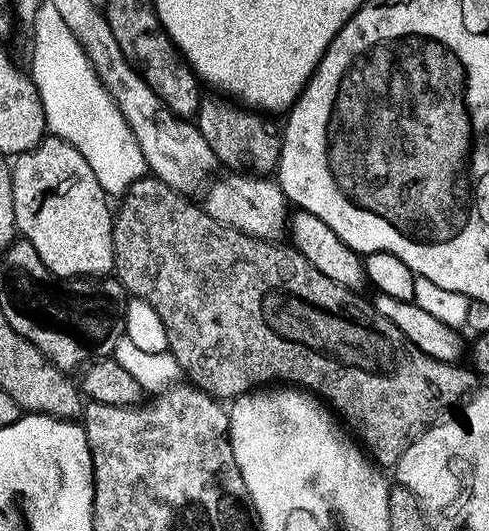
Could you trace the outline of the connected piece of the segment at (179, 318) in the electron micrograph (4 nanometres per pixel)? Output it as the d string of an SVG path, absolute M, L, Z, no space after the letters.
M146 174L146 175L144 175L144 176L142 176L142 177L140 177L140 179L139 179L139 180L137 180L137 181L136 181L136 182L134 182L134 183L133 183L133 184L132 184L132 185L130 185L130 186L129 186L129 187L128 187L128 188L127 188L127 191L126 191L126 193L125 193L125 195L124 195L124 196L123 196L123 197L122 197L122 200L121 200L121 202L123 202L123 205L121 205L121 206L120 206L120 208L117 208L117 211L116 211L116 212L115 212L115 213L114 213L114 216L113 216L113 223L112 223L112 226L111 226L111 233L112 233L112 234L113 234L113 246L114 246L114 247L115 247L115 266L114 266L114 269L113 269L113 272L114 272L114 275L115 275L115 276L116 276L116 277L117 277L117 279L118 279L118 281L119 281L119 283L120 283L120 284L122 284L122 285L123 285L123 287L124 287L124 289L126 289L126 291L127 291L127 292L128 292L128 293L130 293L130 295L131 295L131 296L132 296L132 297L134 297L134 299L137 299L137 300L148 300L148 302L150 302L150 303L151 303L151 305L152 305L152 306L153 306L153 310L157 310L157 314L158 314L158 315L159 315L159 317L160 317L160 318L161 318L161 322L162 322L162 323L163 323L163 325L164 325L164 326L165 326L165 330L166 330L166 331L167 331L167 347L168 347L168 349L169 349L169 351L170 351L170 353L171 353L171 354L172 354L172 355L174 355L174 356L175 356L175 358L176 358L176 360L177 360L177 362L178 362L178 363L179 363L179 365L180 365L180 367L181 367L181 368L182 368L182 371L183 371L183 372L184 372L184 373L186 373L186 375L187 375L187 376L188 376L188 374L189 374L189 375L191 375L191 378L192 378L192 380L190 380L190 381L191 381L191 382L192 382L192 383L193 383L193 384L194 384L194 385L197 385L197 386L198 386L198 387L199 387L199 388L200 388L200 389L202 389L202 391L204 391L204 392L206 392L206 393L208 393L208 394L210 394L210 395L211 395L211 396L213 396L213 397L215 397L215 398L224 398L224 397L223 397L223 396L227 396L227 397L226 397L226 398L234 398L234 397L237 397L237 396L241 396L241 395L244 395L244 394L247 394L247 393L250 393L250 392L251 392L251 391L252 391L252 390L255 390L255 389L258 389L258 388L259 388L259 387L260 387L260 386L267 386L267 385L270 385L270 384L267 384L267 383L269 383L269 382L270 382L270 380L279 380L279 381L275 381L275 382L290 382L290 383L291 383L291 384L292 384L292 385L295 385L295 386L311 386L311 385L307 385L307 384L311 384L311 383L313 383L313 382L314 382L314 380L315 380L315 379L317 379L317 378L318 378L318 376L319 376L319 380L320 380L320 385L323 385L323 386L326 386L326 385L327 385L327 383L328 383L328 382L329 382L329 381L330 381L330 380L337 380L337 378L339 378L339 380L341 380L341 376L343 376L343 374L345 374L345 372L349 372L349 370L355 370L355 372L359 372L359 374L367 374L367 376L375 376L375 378L391 378L391 376L395 376L395 370L397 370L397 366L399 366L399 360L411 360L411 354L421 354L421 353L423 353L423 358L430 358L430 357L431 357L431 356L430 356L430 355L429 355L429 354L425 354L425 353L424 353L424 352L422 352L422 350L420 350L420 348L416 348L416 347L415 347L415 345L413 345L413 344L408 344L408 343L407 343L407 339L405 339L405 337L404 337L404 336L403 336L403 335L402 335L402 334L401 334L401 330L400 330L400 329L399 329L399 328L398 328L398 327L397 327L397 325L396 325L396 324L395 324L395 322L394 322L394 319L391 319L391 318L388 318L388 317L387 317L387 320L386 320L386 318L385 318L385 317L383 317L383 316L378 316L378 314L377 314L377 313L375 313L375 312L366 312L366 310L365 310L365 309L363 309L363 308L362 308L362 306L361 306L361 305L359 305L359 304L358 304L358 302L357 302L357 301L355 301L355 297L357 297L357 296L356 296L356 293L355 293L355 292L354 292L354 291L351 291L351 290L350 290L350 289L348 289L348 288L346 288L346 287L345 287L345 286L343 286L343 285L339 285L339 284L338 284L338 283L337 283L337 282L335 282L335 281L333 281L333 279L331 279L331 278L327 278L327 277L326 277L326 276L325 276L325 274L323 274L323 273L322 273L322 272L320 272L320 271L319 271L319 270L317 270L317 269L315 269L315 268L314 268L314 266L313 266L313 265L311 265L311 264L310 264L310 262L309 262L309 261L307 261L307 260L306 260L306 258L305 258L305 257L303 257L303 256L302 256L302 254L301 254L301 253L299 253L299 252L297 252L297 251L295 251L295 249L294 249L294 248L293 248L293 247L291 247L291 246L286 246L286 248L282 248L282 246L281 246L281 245L279 245L279 242L268 242L268 241L265 241L265 240L258 240L258 239L255 239L255 238L253 238L253 237L251 237L251 236L246 236L246 235L245 235L245 234L244 234L244 233L241 233L241 232L235 232L235 231L232 231L232 230L227 230L227 231L225 231L225 227L224 227L224 225L223 225L223 224L222 224L222 223L220 223L220 222L219 222L219 221L215 221L215 220L214 220L214 219L213 219L213 218L211 218L211 217L210 217L210 216L209 216L209 215L207 215L207 214L206 214L206 213L205 213L205 211L203 211L203 209L201 209L201 208L200 208L200 207L199 207L199 206L198 206L198 205L197 205L197 204L196 204L196 203L195 203L195 205L193 205L193 204L191 204L191 203L189 203L189 202L187 202L187 201L185 201L185 200L184 200L184 198L183 198L183 197L185 197L185 196L184 196L184 195L183 195L183 194L182 194L182 193L179 193L179 192L178 192L178 191L176 191L176 190L174 190L174 189L172 189L172 188L171 188L171 187L170 187L170 186L169 186L169 185L166 185L166 184L165 184L165 182L163 182L163 181L161 181L161 180L159 180L159 179L158 179L158 177L156 177L156 176L155 176L155 175L152 175L152 174Z

